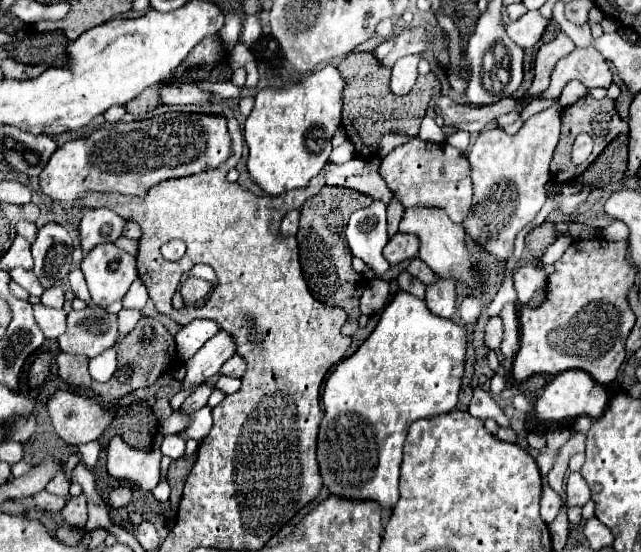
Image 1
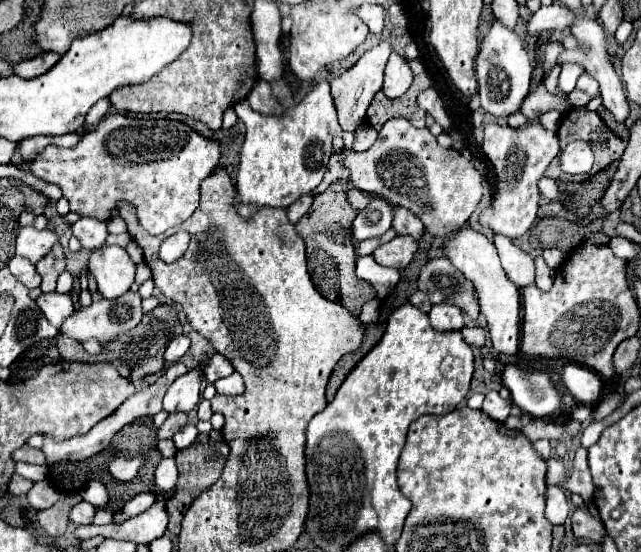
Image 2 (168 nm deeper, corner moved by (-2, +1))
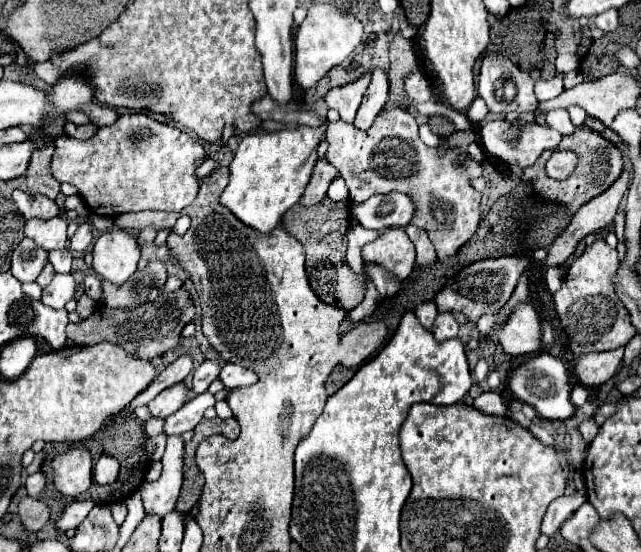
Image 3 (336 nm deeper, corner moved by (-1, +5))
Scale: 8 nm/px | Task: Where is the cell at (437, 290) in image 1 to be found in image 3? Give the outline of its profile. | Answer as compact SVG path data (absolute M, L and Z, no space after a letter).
M441 311L435 319L435 327L433 327L433 337L443 343L447 339L453 339L457 337L457 331L459 331L459 323L453 319L451 313L447 311Z

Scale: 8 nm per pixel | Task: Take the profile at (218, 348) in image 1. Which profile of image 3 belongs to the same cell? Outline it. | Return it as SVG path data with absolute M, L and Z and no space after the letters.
M183 383L169 387L167 391L161 391L155 399L151 399L147 403L151 417L161 417L161 419L169 417L171 413L175 413L177 409L181 409L187 403L187 393L189 393L189 389L185 389Z

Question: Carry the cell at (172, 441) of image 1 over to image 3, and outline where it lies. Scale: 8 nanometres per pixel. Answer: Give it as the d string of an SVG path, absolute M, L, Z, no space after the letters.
M205 391L203 395L195 395L193 399L189 399L177 413L173 413L171 417L165 419L165 427L163 433L165 435L181 435L189 429L195 429L199 425L199 421L203 419L205 409L215 405L215 395Z

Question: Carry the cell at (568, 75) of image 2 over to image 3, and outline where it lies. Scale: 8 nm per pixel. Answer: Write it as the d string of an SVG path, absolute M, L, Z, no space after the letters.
M563 73L555 75L553 79L539 79L535 81L535 95L539 101L547 101L557 97L563 91Z

